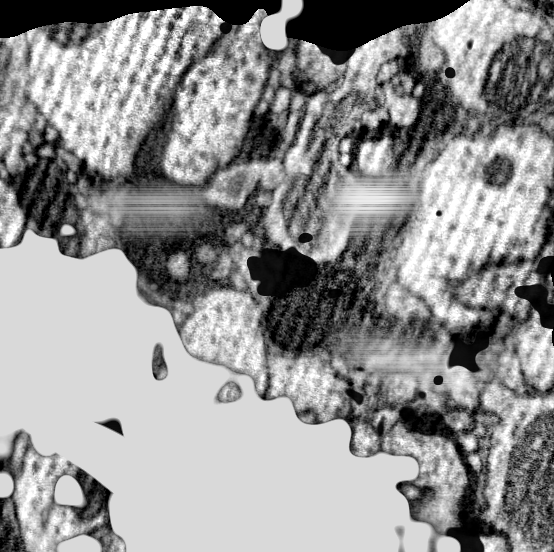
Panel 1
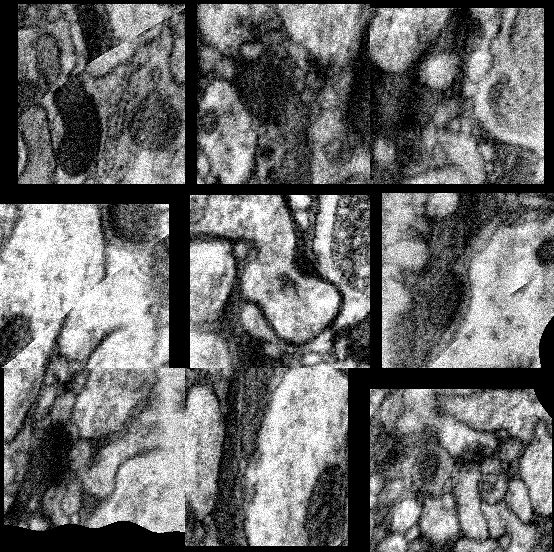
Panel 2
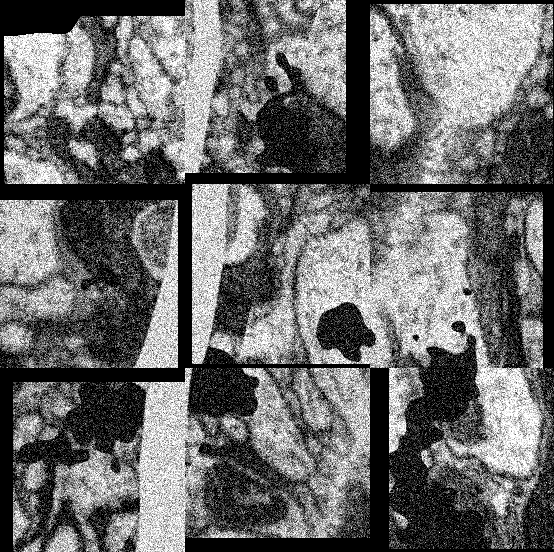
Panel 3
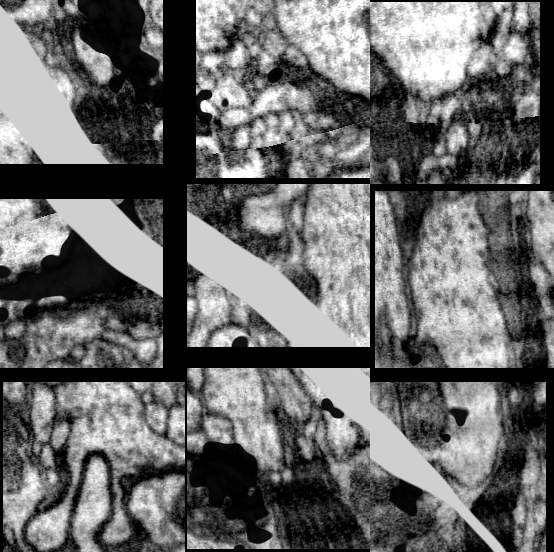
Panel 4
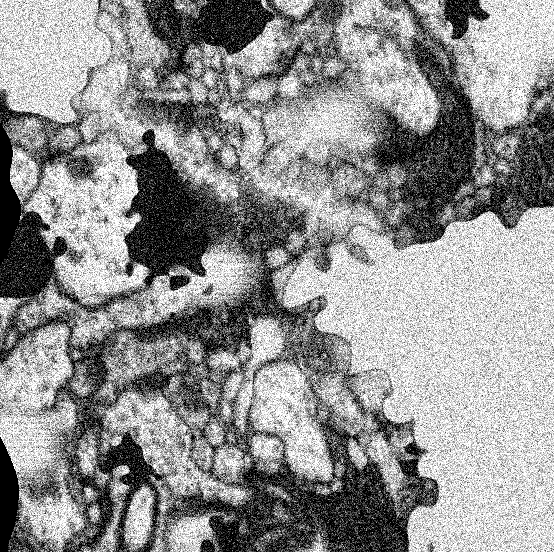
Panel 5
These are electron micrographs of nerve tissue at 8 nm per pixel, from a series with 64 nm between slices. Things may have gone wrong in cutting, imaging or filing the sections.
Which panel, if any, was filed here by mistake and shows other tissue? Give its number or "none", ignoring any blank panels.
none

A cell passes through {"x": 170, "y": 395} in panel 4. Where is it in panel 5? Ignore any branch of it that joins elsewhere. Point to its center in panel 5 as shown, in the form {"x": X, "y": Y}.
{"x": 215, "y": 433}

